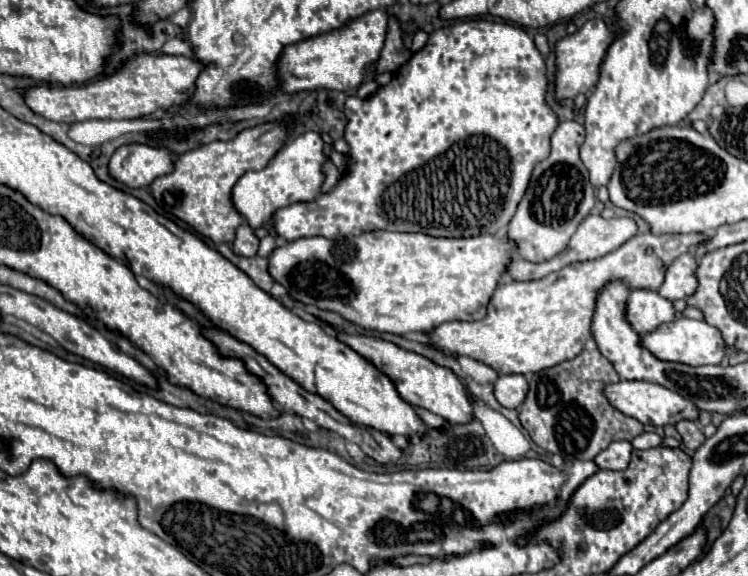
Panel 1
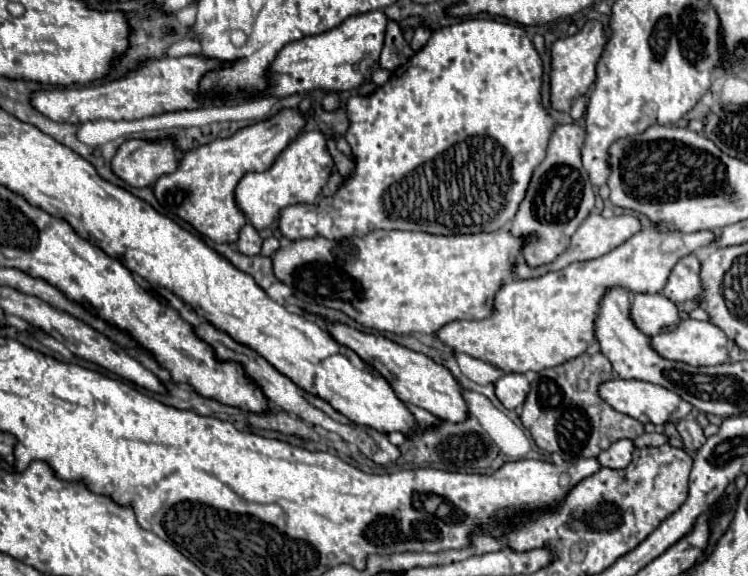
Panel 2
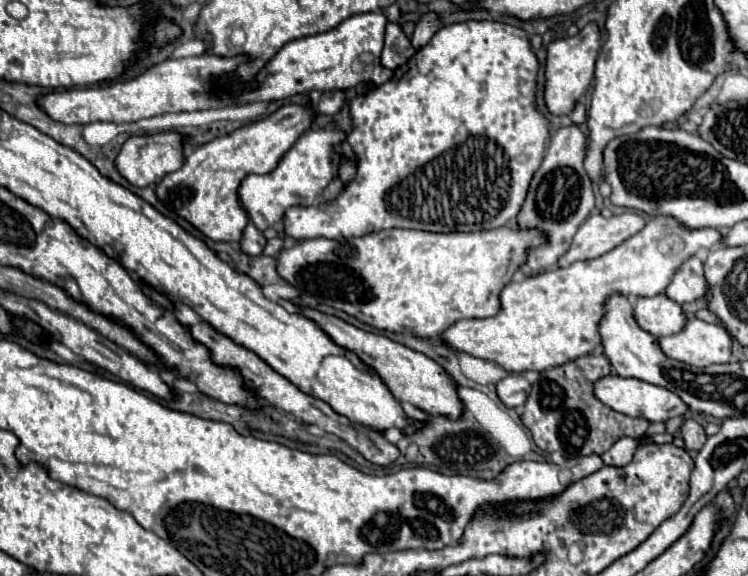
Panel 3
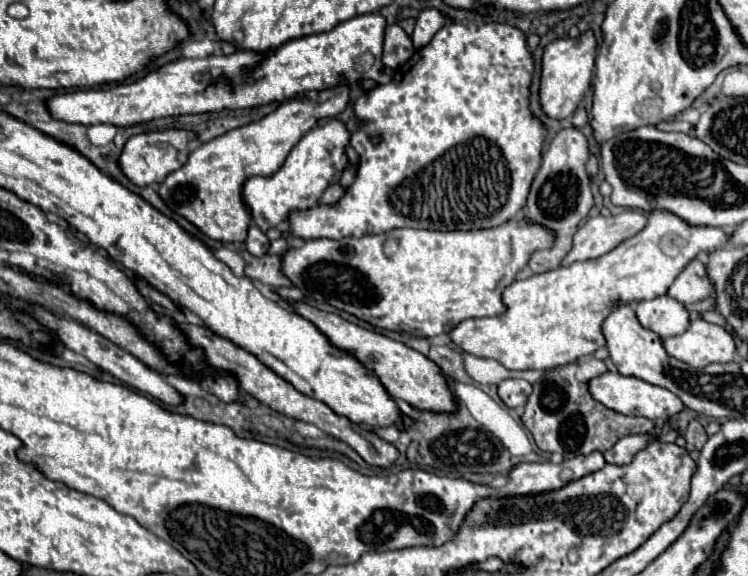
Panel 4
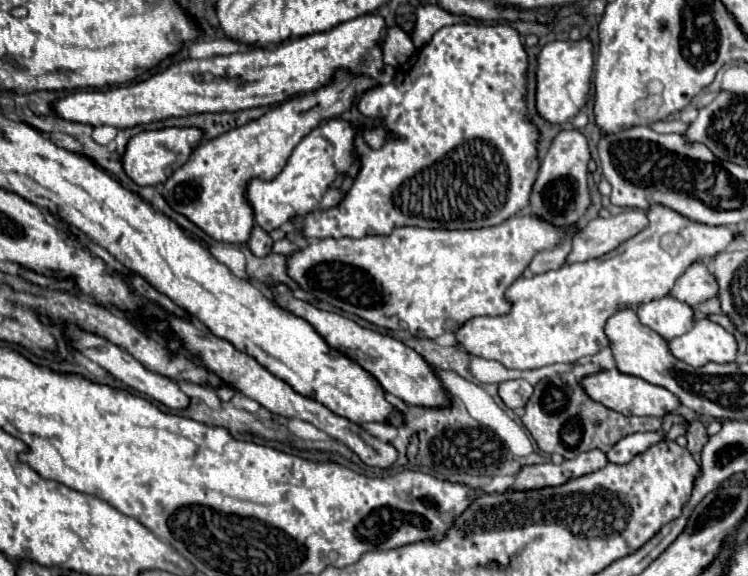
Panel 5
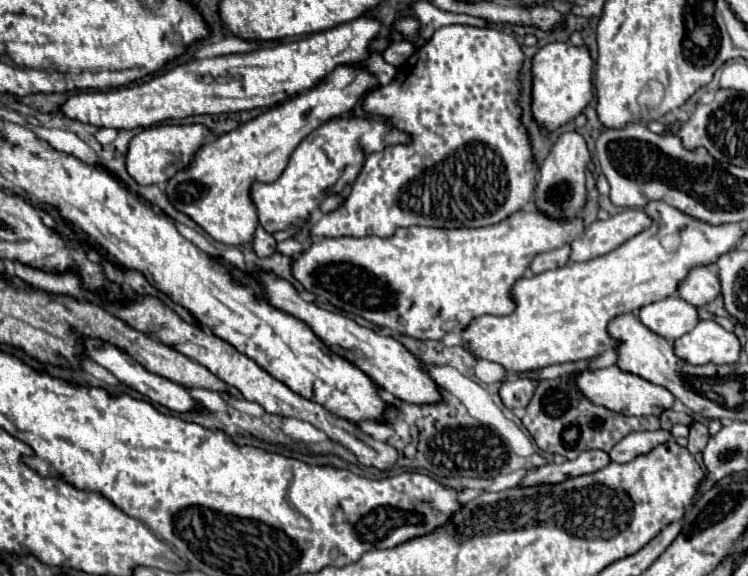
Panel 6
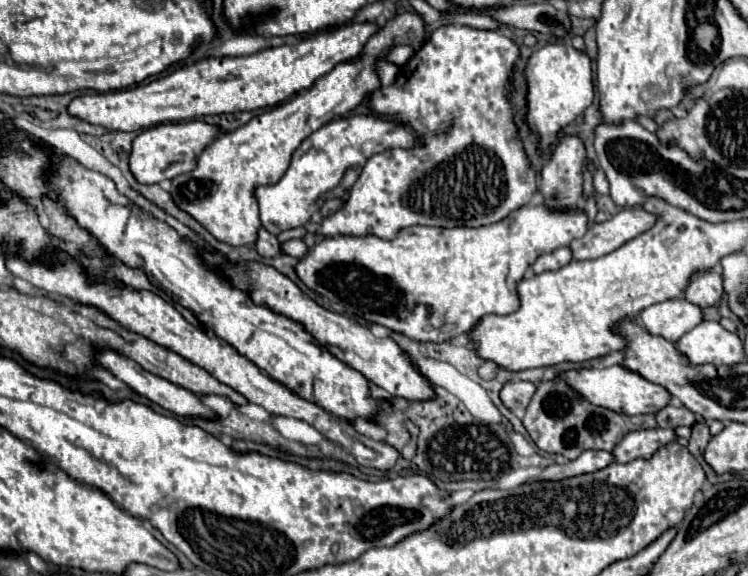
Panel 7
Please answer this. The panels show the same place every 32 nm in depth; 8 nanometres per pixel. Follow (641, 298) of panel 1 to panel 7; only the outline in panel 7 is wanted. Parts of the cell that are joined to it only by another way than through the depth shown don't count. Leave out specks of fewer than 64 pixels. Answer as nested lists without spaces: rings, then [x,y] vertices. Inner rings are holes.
[[[666,300],[646,308],[640,320],[652,336],[662,336],[666,340],[680,340],[684,332],[690,332],[696,324],[704,320],[702,308],[688,300]]]

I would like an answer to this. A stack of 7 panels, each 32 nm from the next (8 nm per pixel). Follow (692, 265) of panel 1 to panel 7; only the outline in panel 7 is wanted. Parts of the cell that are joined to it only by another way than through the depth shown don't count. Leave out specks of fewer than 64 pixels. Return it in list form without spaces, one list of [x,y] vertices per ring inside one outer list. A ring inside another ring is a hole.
[[[704,270],[692,276],[684,296],[686,300],[690,300],[692,304],[700,306],[700,308],[708,308],[714,306],[724,294],[724,286],[722,286],[722,276],[720,272],[714,270]]]

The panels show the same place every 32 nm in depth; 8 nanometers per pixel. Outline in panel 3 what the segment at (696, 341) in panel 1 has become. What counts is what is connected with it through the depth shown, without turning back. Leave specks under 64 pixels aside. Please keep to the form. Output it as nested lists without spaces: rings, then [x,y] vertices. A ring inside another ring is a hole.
[[[688,320],[682,332],[658,338],[658,344],[668,358],[696,368],[732,360],[732,336],[728,336],[724,326],[704,320]]]

